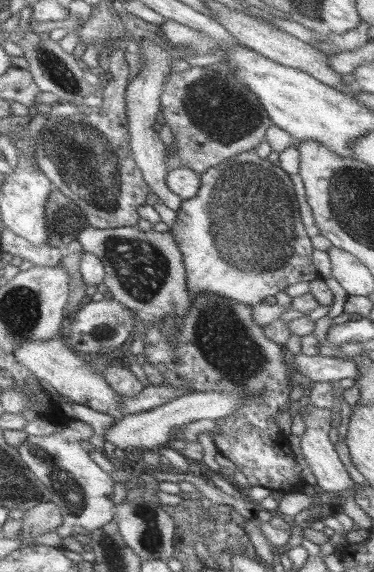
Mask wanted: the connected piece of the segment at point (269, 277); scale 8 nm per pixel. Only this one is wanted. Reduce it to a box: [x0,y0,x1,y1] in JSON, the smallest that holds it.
[170,151,319,306]

